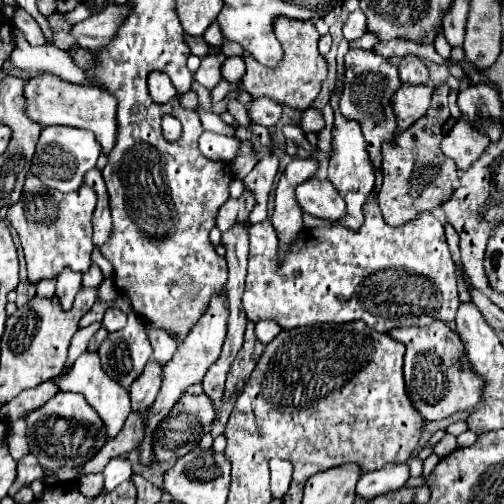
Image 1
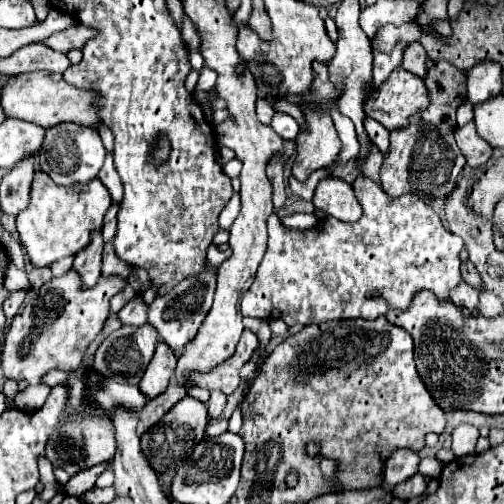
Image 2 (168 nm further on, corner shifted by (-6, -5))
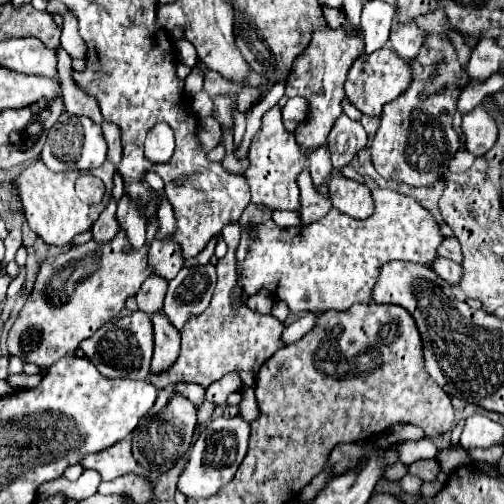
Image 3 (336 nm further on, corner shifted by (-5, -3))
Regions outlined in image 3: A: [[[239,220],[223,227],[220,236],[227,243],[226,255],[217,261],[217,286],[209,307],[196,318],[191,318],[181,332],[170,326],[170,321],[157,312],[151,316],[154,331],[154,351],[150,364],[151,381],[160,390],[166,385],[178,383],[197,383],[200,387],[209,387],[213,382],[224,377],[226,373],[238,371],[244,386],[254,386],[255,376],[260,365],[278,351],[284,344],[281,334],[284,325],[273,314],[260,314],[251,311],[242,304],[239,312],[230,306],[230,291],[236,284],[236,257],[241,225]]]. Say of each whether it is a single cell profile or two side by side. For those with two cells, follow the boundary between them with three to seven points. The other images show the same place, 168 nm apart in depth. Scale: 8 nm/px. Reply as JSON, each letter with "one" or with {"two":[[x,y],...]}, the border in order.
{"A":{"two":[[180,332],[179,354],[177,358],[166,370],[150,374]]}}

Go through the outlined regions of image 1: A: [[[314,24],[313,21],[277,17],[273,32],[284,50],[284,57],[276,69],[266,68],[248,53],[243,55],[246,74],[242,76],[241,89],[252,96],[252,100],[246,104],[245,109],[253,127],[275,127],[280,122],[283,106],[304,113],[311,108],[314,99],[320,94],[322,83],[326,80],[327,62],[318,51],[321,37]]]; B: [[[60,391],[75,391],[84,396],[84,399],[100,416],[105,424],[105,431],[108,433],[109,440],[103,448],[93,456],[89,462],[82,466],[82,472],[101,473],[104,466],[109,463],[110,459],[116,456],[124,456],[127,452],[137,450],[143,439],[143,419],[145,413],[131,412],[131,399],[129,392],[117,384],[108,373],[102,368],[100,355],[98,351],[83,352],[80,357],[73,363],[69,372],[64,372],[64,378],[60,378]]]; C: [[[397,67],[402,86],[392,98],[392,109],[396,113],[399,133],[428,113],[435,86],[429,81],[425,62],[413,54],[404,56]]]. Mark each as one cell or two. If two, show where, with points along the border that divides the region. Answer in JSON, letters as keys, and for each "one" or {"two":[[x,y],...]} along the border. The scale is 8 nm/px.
{"A":{"two":[[252,98],[257,96],[270,97],[282,106]]},"B":{"two":[[130,410],[121,429],[109,439]]},"C":{"two":[[430,82],[416,84],[402,84]]}}

